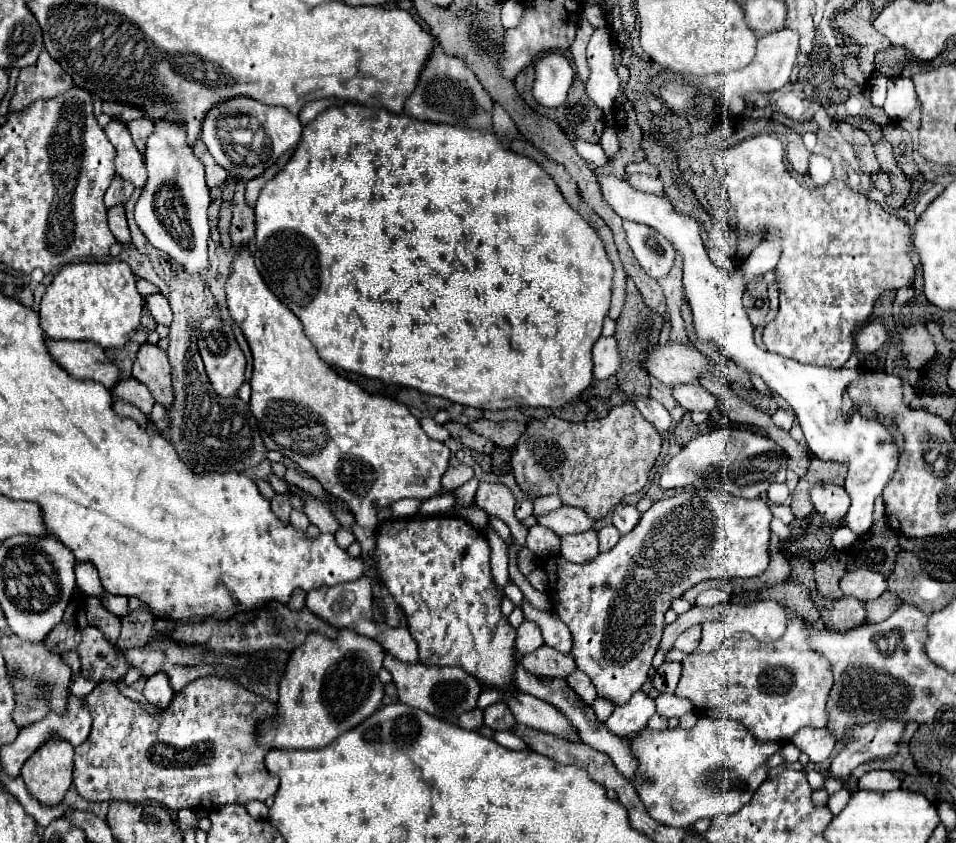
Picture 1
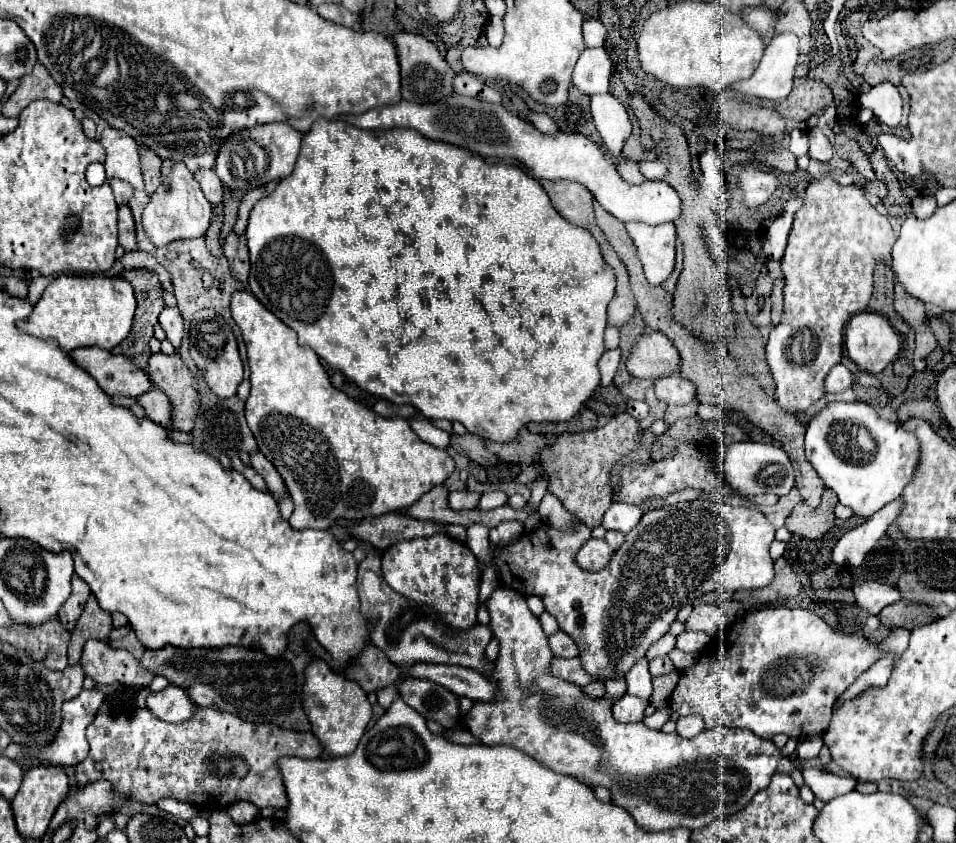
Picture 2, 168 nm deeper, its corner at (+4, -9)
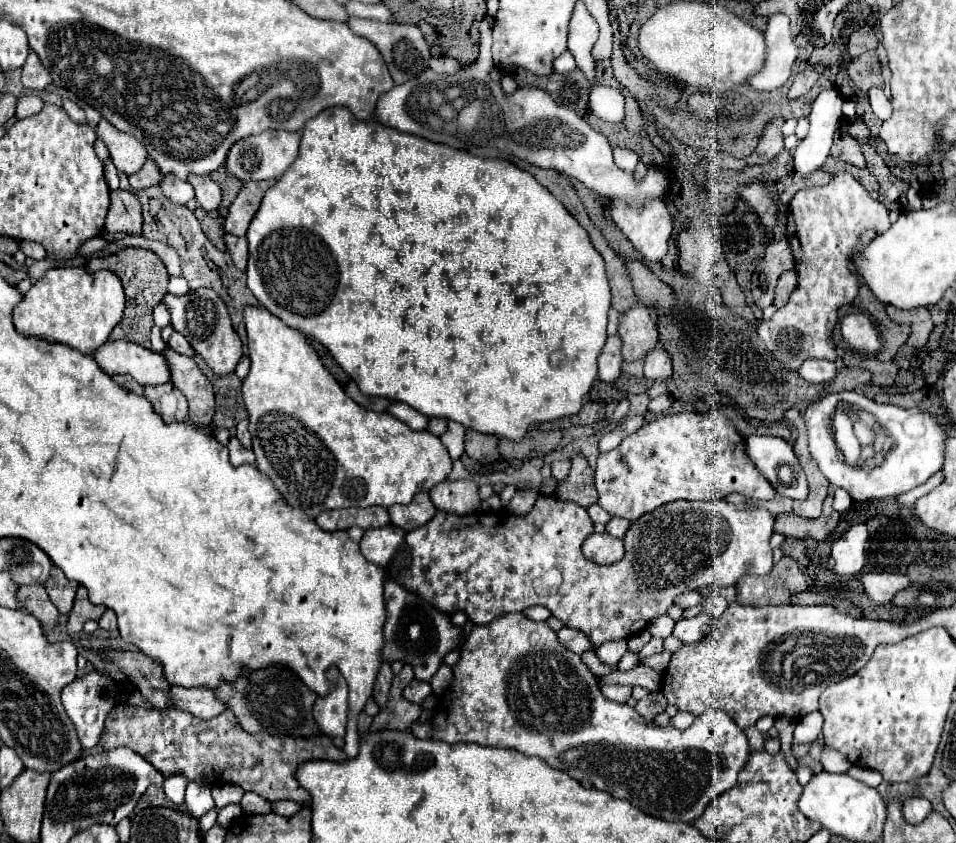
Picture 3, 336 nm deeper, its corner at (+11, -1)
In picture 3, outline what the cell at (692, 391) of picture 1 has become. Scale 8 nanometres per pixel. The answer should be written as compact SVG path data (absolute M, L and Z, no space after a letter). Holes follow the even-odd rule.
M653 348L647 356L645 356L645 376L649 380L655 382L665 382L671 376L673 368L671 368L671 358L663 348Z

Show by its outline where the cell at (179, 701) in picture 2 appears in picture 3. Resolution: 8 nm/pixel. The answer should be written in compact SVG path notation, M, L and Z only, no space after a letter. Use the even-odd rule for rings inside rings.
M173 686L171 700L173 700L175 708L187 710L197 718L213 718L227 710L225 702L219 702L219 698L213 694L213 690L207 690L207 688Z

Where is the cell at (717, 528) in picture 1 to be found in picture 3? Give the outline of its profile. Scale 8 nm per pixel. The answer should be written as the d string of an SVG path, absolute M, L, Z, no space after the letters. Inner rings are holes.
M539 496L533 510L525 516L507 516L503 512L495 512L491 516L491 512L473 512L473 514L455 514L455 512L445 512L445 510L437 510L435 516L431 518L431 522L427 522L425 526L419 526L417 530L407 532L407 536L403 538L399 550L407 552L411 556L411 560L407 560L405 566L397 564L395 560L389 564L389 578L393 578L397 584L401 584L403 588L407 588L409 592L421 596L425 602L429 602L431 606L435 606L437 610L441 610L443 614L455 614L457 610L465 612L467 618L477 624L477 626L487 626L489 622L493 622L497 616L501 616L503 612L523 612L529 606L541 604L545 608L551 610L551 614L555 618L559 618L567 628L575 628L581 630L583 634L587 634L591 638L591 642L595 644L595 648L599 648L605 640L621 640L621 638L631 638L633 634L643 632L649 622L661 614L667 612L667 608L673 604L675 596L679 596L681 592L687 590L697 590L703 586L733 586L741 576L745 574L769 574L773 568L773 548L769 546L769 538L773 534L773 522L775 518L761 506L737 506L737 504L729 504L725 500L717 500L717 502L689 502L689 500L679 500L679 502L669 502L665 506L659 506L653 512L647 512L645 516L641 516L639 520L631 522L631 528L625 534L625 546L627 546L627 554L621 562L613 564L613 566L601 566L595 564L593 560L583 558L581 546L585 542L585 538L593 532L593 522L587 516L587 510L583 506L577 506L575 502L563 502L563 500L555 500L555 498L547 498L547 496Z

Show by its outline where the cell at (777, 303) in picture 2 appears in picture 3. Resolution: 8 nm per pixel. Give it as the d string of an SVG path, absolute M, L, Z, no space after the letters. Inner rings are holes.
M791 270L791 272L785 272L781 278L779 278L779 284L777 284L777 288L775 288L775 306L777 308L781 308L787 300L789 300L789 296L791 296L791 292L797 288L797 272L795 270Z

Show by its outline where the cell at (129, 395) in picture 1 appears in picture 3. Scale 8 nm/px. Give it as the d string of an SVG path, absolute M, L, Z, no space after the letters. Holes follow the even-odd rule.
M171 382L145 386L145 398L165 422L183 422L187 418L187 398Z

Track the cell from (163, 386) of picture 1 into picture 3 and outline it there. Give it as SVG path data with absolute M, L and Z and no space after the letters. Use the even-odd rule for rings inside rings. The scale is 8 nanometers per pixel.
M163 350L171 366L171 382L189 400L189 420L197 426L211 426L215 414L215 390L209 378L199 370L193 358L185 358L173 350Z

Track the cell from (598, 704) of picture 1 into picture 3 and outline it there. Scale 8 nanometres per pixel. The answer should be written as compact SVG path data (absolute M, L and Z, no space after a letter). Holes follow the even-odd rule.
M613 640L613 642L605 642L601 644L601 648L595 650L599 660L609 664L609 666L617 666L617 662L621 660L621 656L627 652L627 640Z

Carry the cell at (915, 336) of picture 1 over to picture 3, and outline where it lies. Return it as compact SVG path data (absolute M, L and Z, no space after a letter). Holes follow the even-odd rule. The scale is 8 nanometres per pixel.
M887 306L887 316L895 324L905 324L911 328L907 344L913 348L923 348L927 344L927 338L933 330L933 320L927 308L915 308L915 310L899 310L893 306Z

